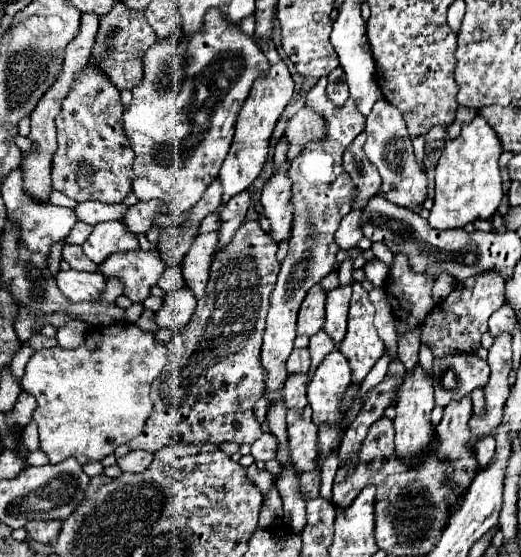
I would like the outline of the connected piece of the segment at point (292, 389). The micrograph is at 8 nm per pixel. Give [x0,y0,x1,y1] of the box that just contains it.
[282,375,308,413]

